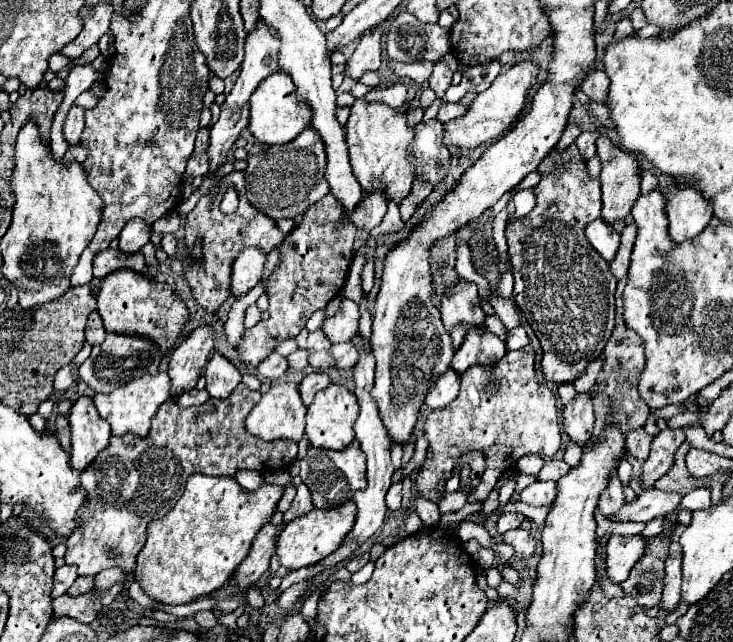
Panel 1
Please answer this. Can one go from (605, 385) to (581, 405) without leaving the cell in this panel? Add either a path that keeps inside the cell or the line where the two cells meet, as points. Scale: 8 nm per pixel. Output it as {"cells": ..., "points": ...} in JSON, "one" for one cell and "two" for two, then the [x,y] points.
{"cells":"two","points":[[590,392],[592,393],[592,402],[595,416],[594,431],[592,434],[591,441]]}

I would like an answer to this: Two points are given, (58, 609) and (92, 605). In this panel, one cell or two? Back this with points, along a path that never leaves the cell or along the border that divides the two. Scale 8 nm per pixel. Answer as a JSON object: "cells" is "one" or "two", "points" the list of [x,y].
{"cells":"one","points":[[76,606]]}

